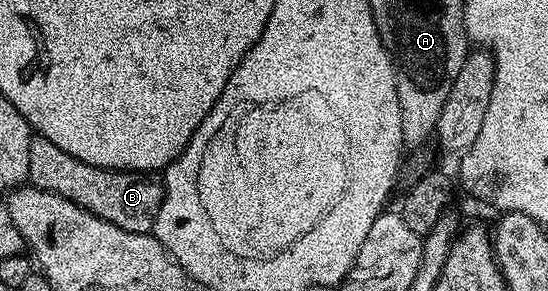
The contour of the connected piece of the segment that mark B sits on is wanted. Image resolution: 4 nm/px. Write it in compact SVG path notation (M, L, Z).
M35 135L29 145L29 173L30 186L40 187L49 193L57 193L69 201L76 203L81 209L125 229L129 233L142 235L154 232L157 213L161 209L163 200L163 180L158 174L149 171L110 171L93 165L85 165L85 161L77 161L77 157L69 157L65 149L57 149L53 141Z

